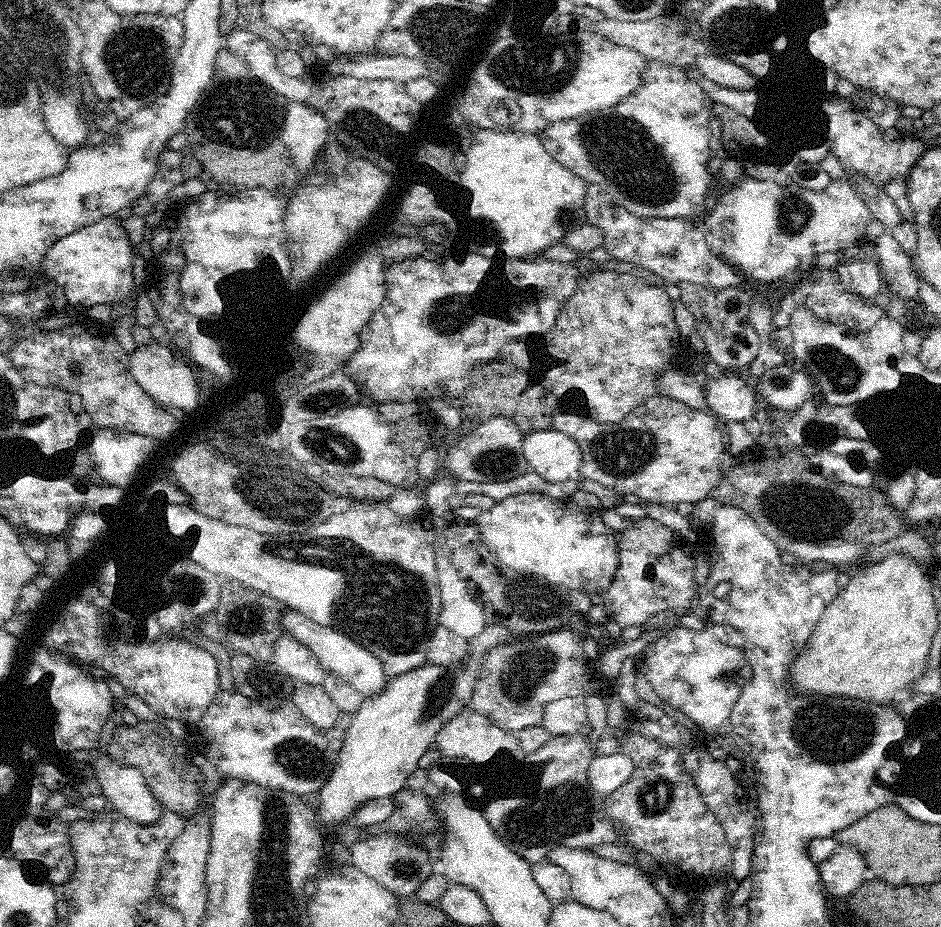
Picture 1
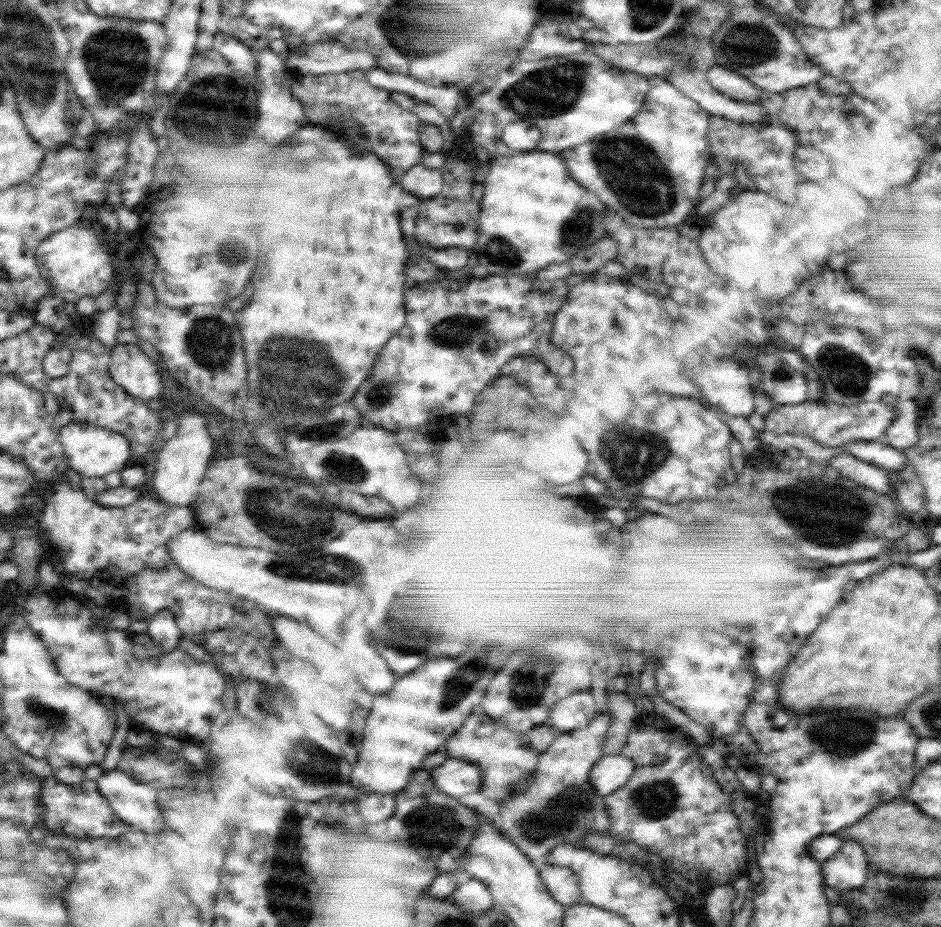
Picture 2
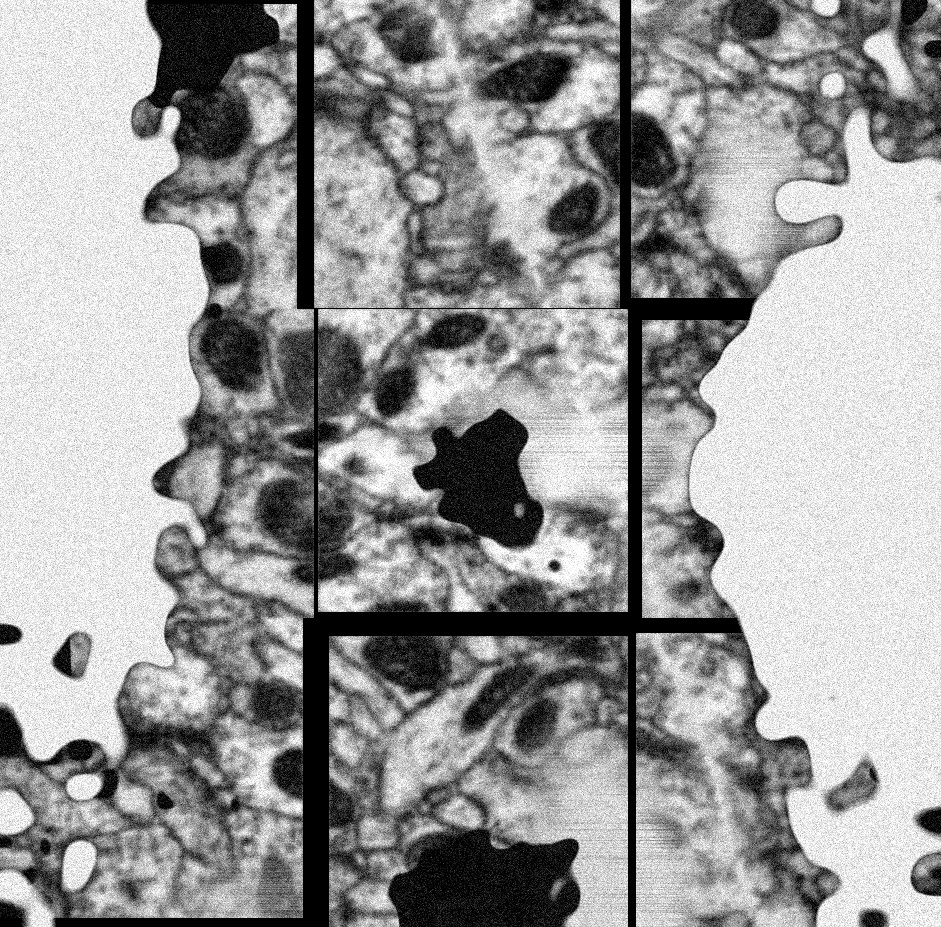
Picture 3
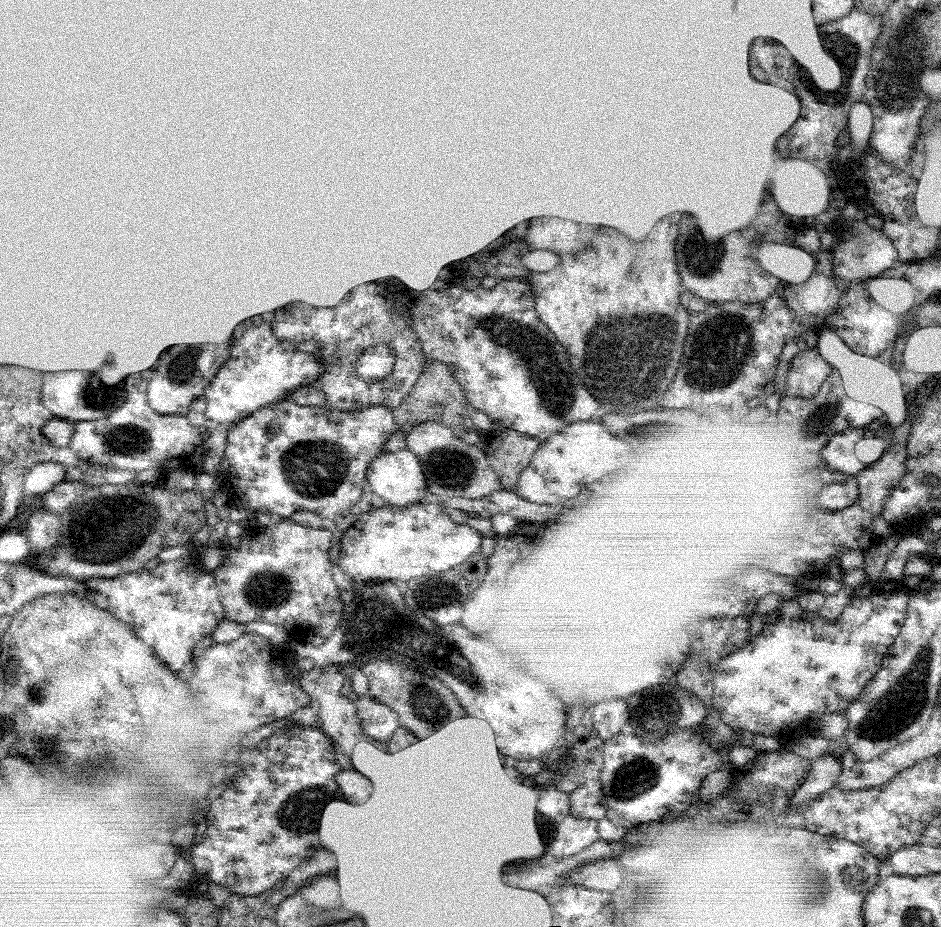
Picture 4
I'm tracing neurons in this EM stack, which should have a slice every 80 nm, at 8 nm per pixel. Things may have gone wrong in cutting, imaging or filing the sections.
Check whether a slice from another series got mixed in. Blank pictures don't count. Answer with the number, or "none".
none

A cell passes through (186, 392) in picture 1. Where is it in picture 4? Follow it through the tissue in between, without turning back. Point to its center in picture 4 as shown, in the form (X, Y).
(808, 370)

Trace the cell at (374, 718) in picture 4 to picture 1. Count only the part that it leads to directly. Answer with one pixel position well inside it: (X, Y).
(569, 716)

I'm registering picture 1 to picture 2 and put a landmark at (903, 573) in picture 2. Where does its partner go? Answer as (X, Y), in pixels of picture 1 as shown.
(895, 577)

